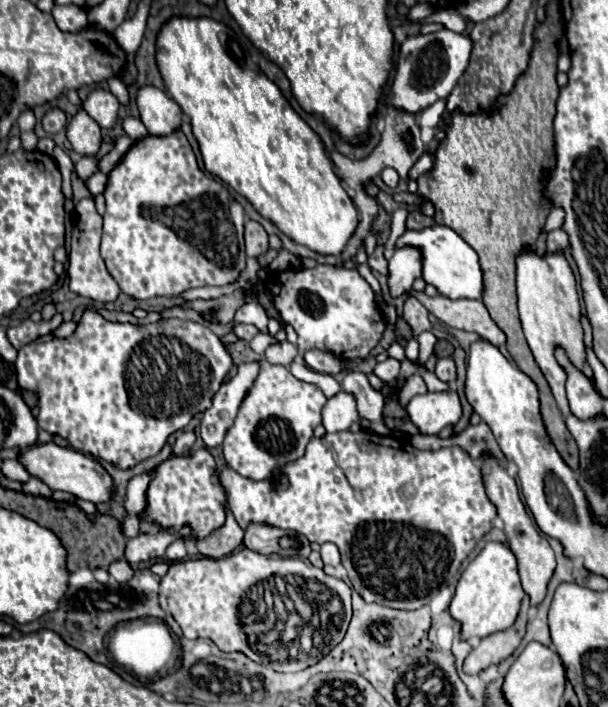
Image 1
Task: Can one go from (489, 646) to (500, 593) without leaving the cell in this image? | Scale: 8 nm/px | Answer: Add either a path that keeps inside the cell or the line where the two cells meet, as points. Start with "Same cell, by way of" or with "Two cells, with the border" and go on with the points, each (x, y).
Two cells, with the border (474, 644), (477, 640), (512, 627), (518, 618), (521, 602), (525, 594)

